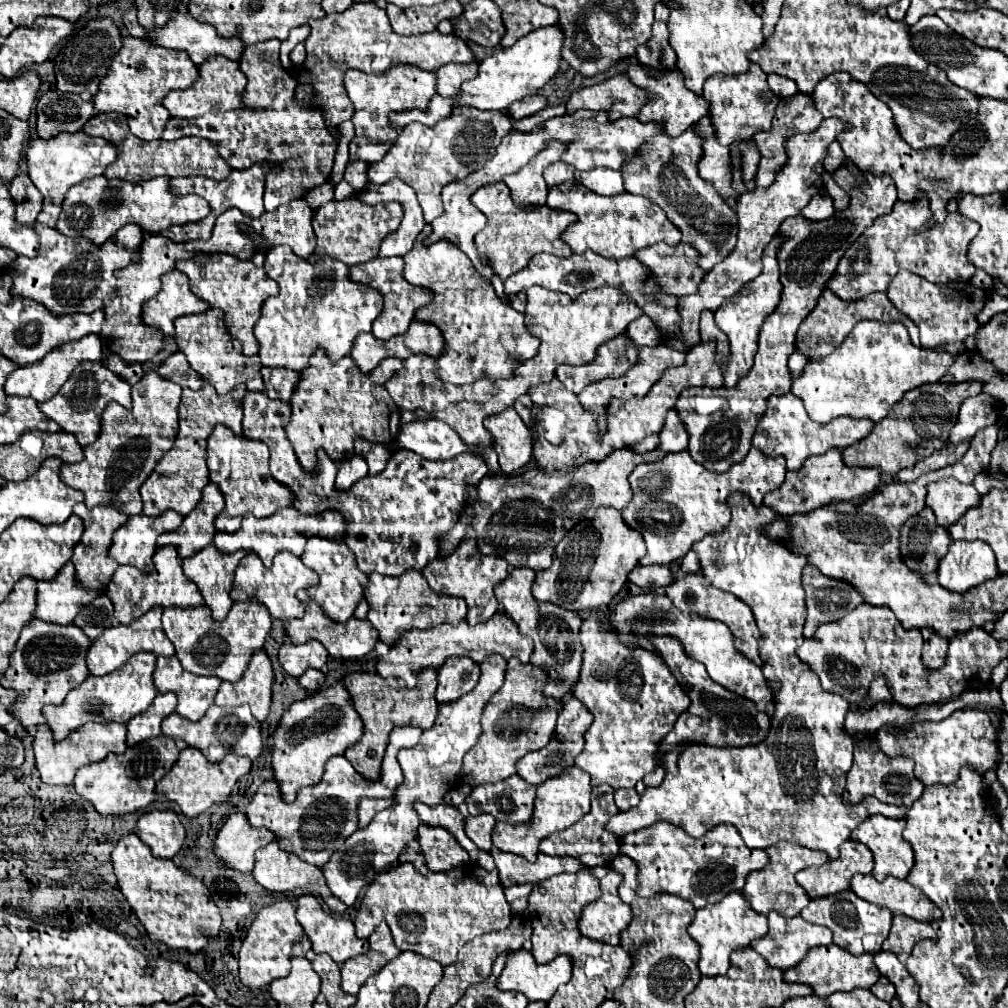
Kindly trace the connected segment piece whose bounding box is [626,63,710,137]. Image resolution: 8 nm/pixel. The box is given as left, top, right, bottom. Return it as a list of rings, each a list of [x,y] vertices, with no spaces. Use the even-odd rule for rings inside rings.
[[[630,63],[626,69],[626,75],[634,81],[634,85],[642,87],[648,93],[648,101],[646,105],[640,109],[638,113],[638,121],[654,121],[660,123],[664,129],[664,135],[668,137],[676,137],[682,135],[686,129],[690,129],[698,119],[701,119],[710,108],[710,104],[704,99],[702,95],[694,95],[692,91],[686,89],[684,85],[684,77],[680,71],[670,71],[664,75],[648,75],[646,69],[642,65],[634,65]]]

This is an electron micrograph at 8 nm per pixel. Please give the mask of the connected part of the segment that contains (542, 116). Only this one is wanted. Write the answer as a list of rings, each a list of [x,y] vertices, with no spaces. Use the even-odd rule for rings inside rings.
[[[544,109],[544,111],[540,111],[538,115],[532,115],[532,117],[526,117],[526,119],[516,121],[516,123],[514,123],[514,129],[518,129],[518,131],[536,131],[538,125],[542,125],[542,123],[544,123],[548,117],[552,117],[552,115],[556,115],[554,109],[552,109],[552,111]]]

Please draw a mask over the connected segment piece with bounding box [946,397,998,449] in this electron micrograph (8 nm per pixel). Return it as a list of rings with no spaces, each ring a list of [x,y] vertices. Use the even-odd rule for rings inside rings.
[[[970,397],[968,401],[962,403],[960,413],[958,413],[958,423],[952,429],[950,439],[946,441],[946,445],[952,443],[964,443],[964,447],[968,449],[970,439],[976,435],[978,429],[984,429],[988,425],[994,425],[998,417],[998,407],[988,403],[984,397]]]

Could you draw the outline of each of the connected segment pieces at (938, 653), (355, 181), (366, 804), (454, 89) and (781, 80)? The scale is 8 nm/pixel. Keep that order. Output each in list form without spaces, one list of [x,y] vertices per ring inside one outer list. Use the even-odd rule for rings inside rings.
[[[922,629],[922,633],[930,633],[930,639],[924,641],[924,651],[922,651],[922,661],[928,669],[940,669],[946,661],[948,655],[948,639],[936,635],[932,629]]]
[[[348,161],[346,165],[346,171],[344,171],[344,179],[356,189],[360,191],[366,183],[368,183],[368,177],[366,177],[366,171],[368,171],[368,163],[364,161]]]
[[[364,797],[364,801],[360,801],[360,809],[358,809],[358,817],[360,817],[360,825],[358,829],[364,829],[364,825],[368,825],[368,821],[372,821],[372,817],[378,811],[384,811],[388,807],[392,807],[396,803],[396,799],[392,797],[392,801],[372,801],[370,797]]]
[[[448,63],[436,69],[436,91],[442,97],[456,97],[460,93],[460,85],[468,79],[476,77],[476,63]]]
[[[768,75],[768,85],[770,89],[778,95],[778,97],[790,97],[794,95],[798,89],[796,89],[796,83],[794,81],[788,81],[786,77],[782,75]]]

